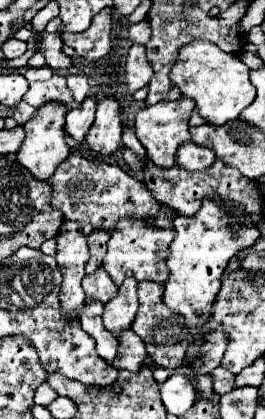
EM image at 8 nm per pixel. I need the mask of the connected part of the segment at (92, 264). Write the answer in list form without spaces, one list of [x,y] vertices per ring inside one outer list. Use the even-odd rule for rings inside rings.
[[[96,229],[88,235],[88,247],[90,247],[90,259],[86,263],[86,273],[92,273],[96,271],[100,265],[102,265],[102,259],[106,255],[106,245],[108,245],[108,239],[110,239],[110,233],[108,231],[102,231],[102,229]]]

